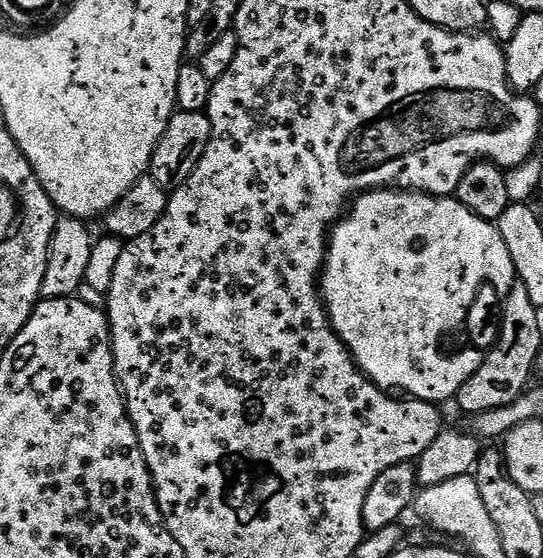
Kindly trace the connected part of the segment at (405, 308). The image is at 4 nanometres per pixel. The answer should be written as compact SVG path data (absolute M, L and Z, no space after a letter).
M382 188L370 192L362 192L351 201L350 207L345 215L336 221L327 241L326 255L322 275L318 281L318 287L322 293L324 307L328 310L328 321L344 345L348 347L348 352L356 362L357 368L368 377L372 383L385 390L395 390L405 397L414 400L428 400L437 406L443 405L443 400L451 401L462 390L466 378L470 378L482 366L485 353L471 346L464 346L461 352L456 352L453 356L447 356L440 349L440 336L447 332L452 332L465 327L467 312L479 292L479 288L484 284L489 284L497 291L502 298L510 294L510 290L518 283L516 271L514 270L514 258L510 258L510 250L506 250L506 242L502 238L499 227L491 220L478 218L462 202L447 196L430 196L426 192L413 192L411 190L393 190Z

